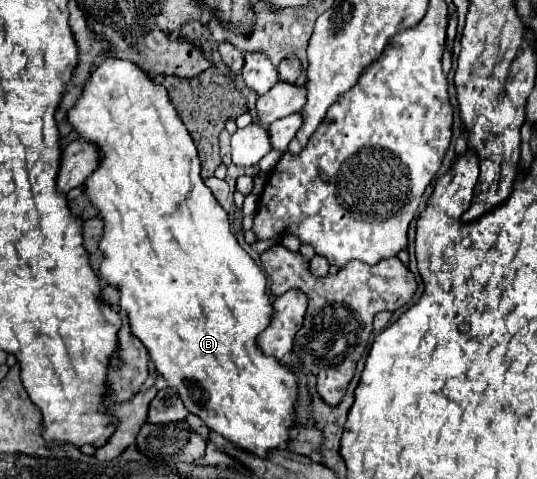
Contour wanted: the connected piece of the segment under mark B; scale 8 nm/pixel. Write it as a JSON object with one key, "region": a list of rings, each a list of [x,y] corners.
{"region":[[[104,57],[102,65],[90,75],[82,97],[70,109],[68,121],[74,127],[74,131],[80,135],[80,139],[94,143],[104,153],[100,167],[94,171],[94,175],[90,175],[86,179],[86,195],[92,199],[92,203],[100,211],[100,217],[104,219],[104,235],[100,239],[100,251],[104,253],[104,261],[100,265],[100,277],[106,283],[116,285],[120,289],[120,309],[126,311],[130,325],[132,325],[132,333],[148,349],[150,359],[154,361],[158,373],[168,381],[170,387],[174,387],[180,393],[180,399],[184,401],[184,405],[190,413],[198,415],[212,431],[222,435],[234,447],[248,451],[248,453],[254,453],[258,457],[266,457],[268,451],[286,445],[290,441],[290,431],[292,431],[294,421],[296,421],[298,377],[292,371],[288,371],[284,365],[280,365],[278,359],[266,357],[262,353],[262,349],[258,347],[258,335],[270,325],[270,319],[274,313],[272,301],[270,301],[270,297],[266,297],[266,277],[264,277],[262,269],[256,267],[254,259],[240,247],[234,233],[230,231],[226,211],[214,199],[212,191],[204,185],[204,181],[200,177],[198,151],[190,139],[190,133],[186,133],[186,127],[178,119],[176,109],[170,107],[170,99],[166,97],[166,89],[162,89],[146,73],[136,69],[134,63],[124,61],[124,59]]]}

